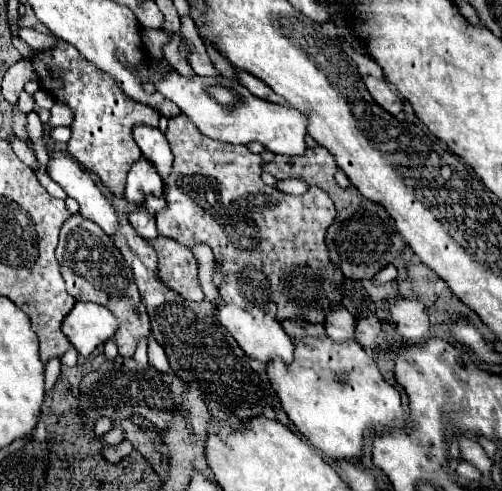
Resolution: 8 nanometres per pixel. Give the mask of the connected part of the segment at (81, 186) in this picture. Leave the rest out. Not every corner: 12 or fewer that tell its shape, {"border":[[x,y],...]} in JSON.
{"border":[[50,149],[48,175],[110,237],[116,209],[68,153]]}

